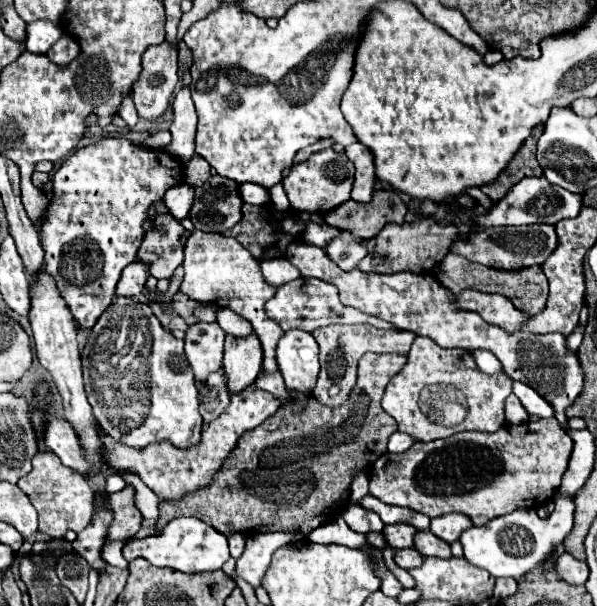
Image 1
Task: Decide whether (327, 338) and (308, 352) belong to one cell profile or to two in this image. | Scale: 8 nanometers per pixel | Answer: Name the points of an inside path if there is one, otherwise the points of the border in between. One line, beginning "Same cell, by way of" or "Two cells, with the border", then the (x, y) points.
Two cells, with the border (310, 395), (311, 392), (314, 390), (314, 387), (316, 387), (318, 375), (321, 369), (319, 362), (319, 345), (316, 339), (314, 339), (312, 332)

